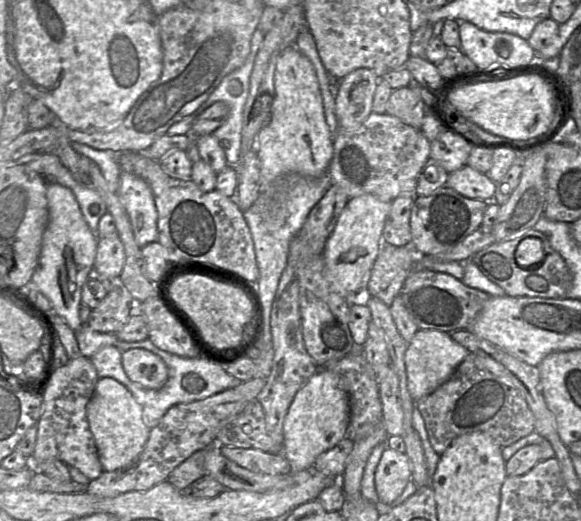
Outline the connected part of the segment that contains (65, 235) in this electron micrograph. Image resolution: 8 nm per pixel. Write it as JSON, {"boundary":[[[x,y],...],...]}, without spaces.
{"boundary":[[[58,183],[47,186],[49,220],[45,229],[32,286],[52,304],[53,313],[61,317],[73,331],[82,328],[79,316],[81,292],[85,281],[93,273],[98,236],[87,225],[74,193]]]}

